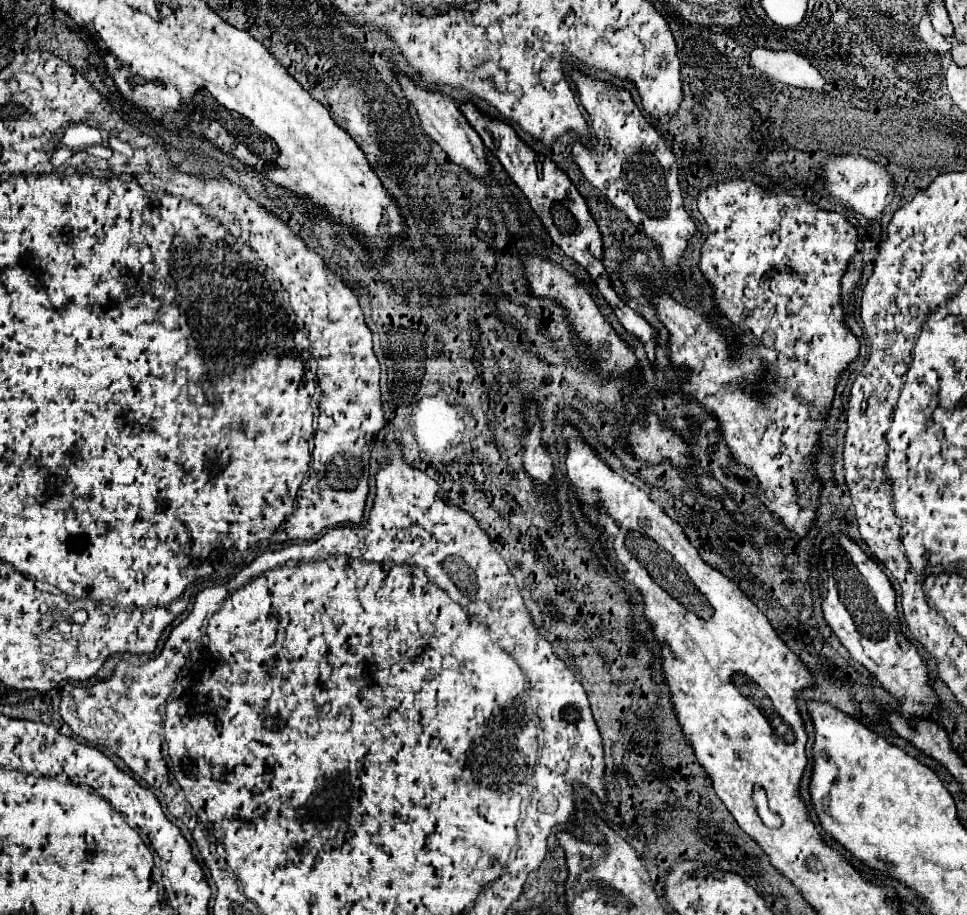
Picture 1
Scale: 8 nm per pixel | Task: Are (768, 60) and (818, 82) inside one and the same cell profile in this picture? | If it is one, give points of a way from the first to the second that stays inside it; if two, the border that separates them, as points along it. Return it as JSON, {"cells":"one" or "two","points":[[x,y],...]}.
{"cells":"one","points":[[793,74]]}

